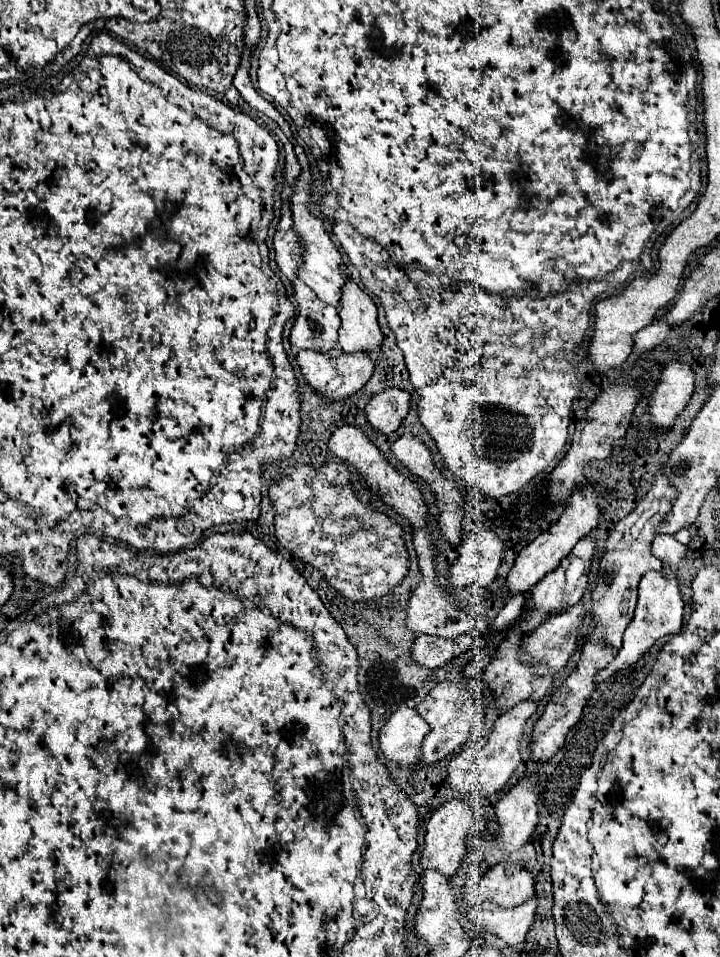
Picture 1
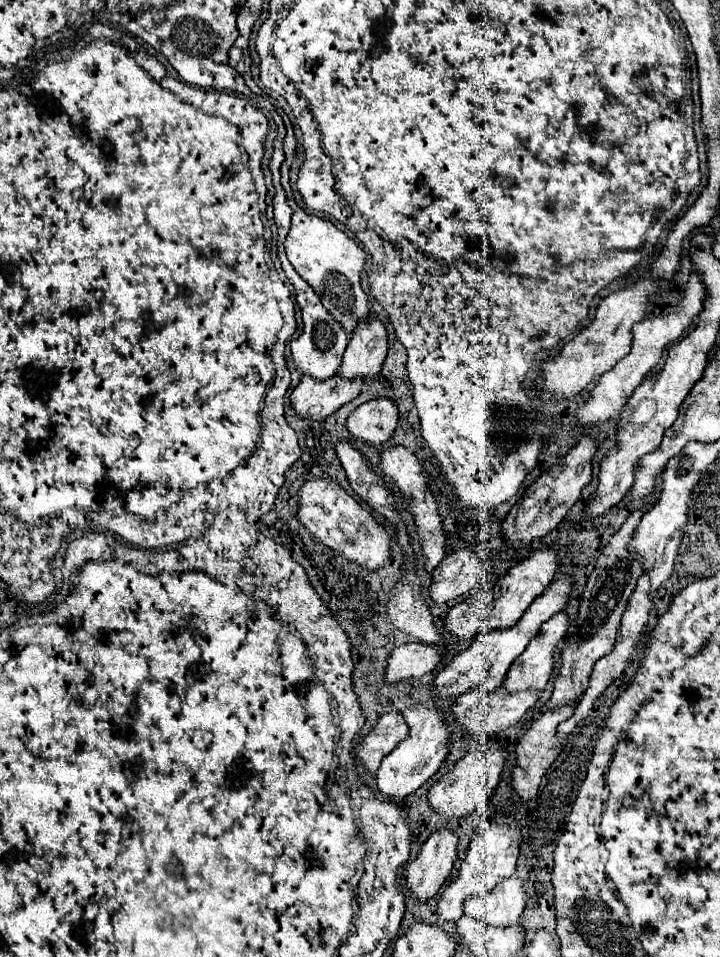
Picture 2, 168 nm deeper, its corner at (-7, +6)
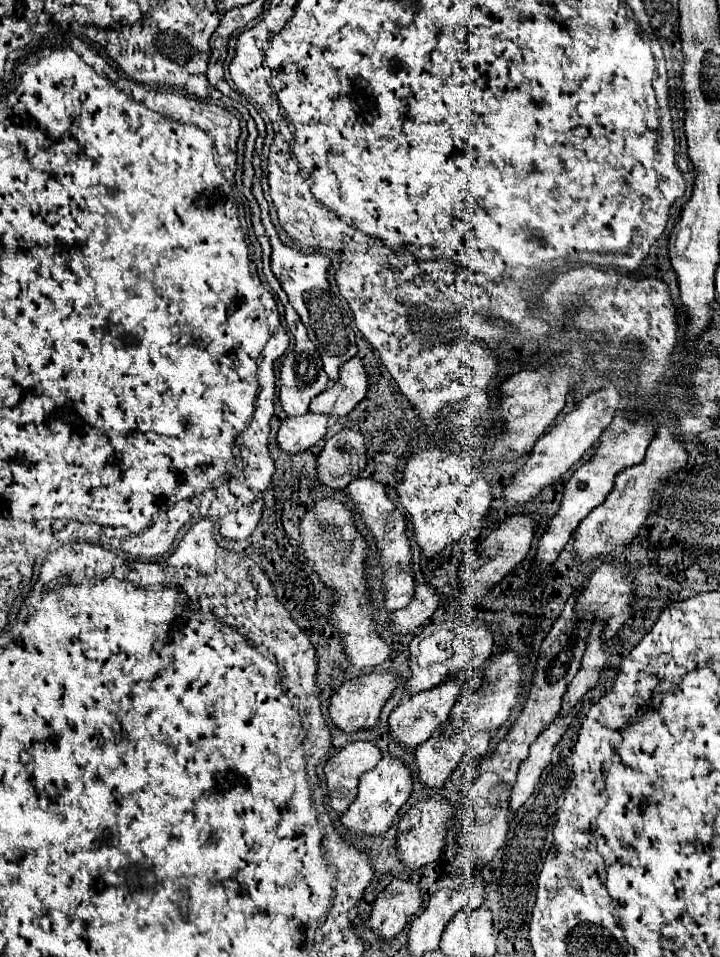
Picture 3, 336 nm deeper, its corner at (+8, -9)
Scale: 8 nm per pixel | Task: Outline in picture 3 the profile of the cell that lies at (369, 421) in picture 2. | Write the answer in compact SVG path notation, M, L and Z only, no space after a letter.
M341 430L327 440L317 458L317 482L333 490L343 490L367 464L365 436L359 430Z

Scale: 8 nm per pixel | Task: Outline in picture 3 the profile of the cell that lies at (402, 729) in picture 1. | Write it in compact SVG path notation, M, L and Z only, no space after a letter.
M351 742L331 756L323 768L327 786L327 804L343 814L357 796L357 780L361 772L375 768L381 752L373 742Z

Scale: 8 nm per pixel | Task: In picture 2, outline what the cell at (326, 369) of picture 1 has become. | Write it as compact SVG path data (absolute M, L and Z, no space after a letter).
M340 373L326 381L314 381L310 375L302 375L298 387L294 387L290 399L292 407L298 415L310 417L310 419L326 419L334 411L338 411L342 405L350 403L362 389L366 381L364 379L344 379Z

